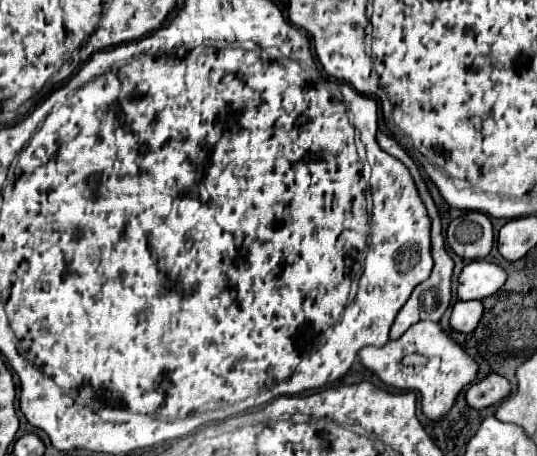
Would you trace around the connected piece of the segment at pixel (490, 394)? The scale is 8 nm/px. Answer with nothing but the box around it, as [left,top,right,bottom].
[465,374,511,410]

